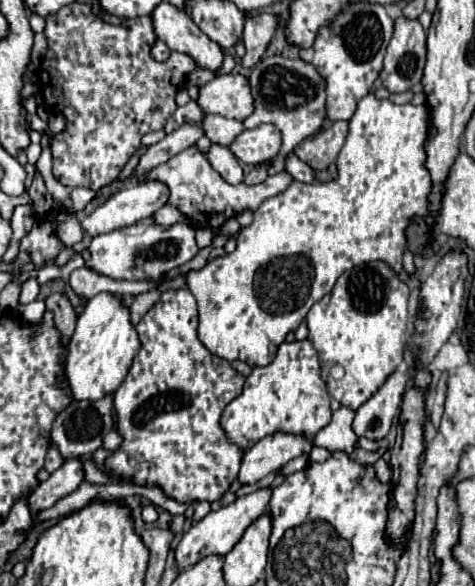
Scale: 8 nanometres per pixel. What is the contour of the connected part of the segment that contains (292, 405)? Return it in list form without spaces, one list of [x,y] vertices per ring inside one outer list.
[[[309,340],[283,342],[271,364],[251,368],[241,394],[223,410],[221,428],[227,440],[241,450],[251,448],[261,438],[275,432],[313,438],[331,422],[329,400],[331,396],[321,378],[319,360],[313,344]]]

